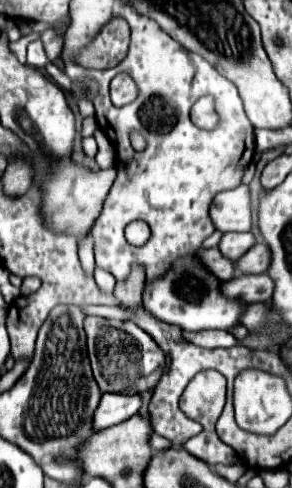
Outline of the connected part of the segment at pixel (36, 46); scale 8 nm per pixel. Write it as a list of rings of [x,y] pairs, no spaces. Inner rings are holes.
[[[35,40],[29,44],[27,48],[27,64],[33,66],[33,68],[45,68],[51,60],[47,58],[45,54],[45,48],[43,48],[43,42],[41,40]]]

